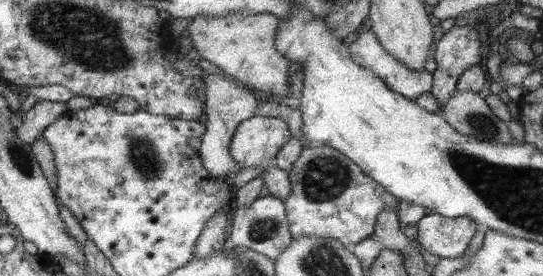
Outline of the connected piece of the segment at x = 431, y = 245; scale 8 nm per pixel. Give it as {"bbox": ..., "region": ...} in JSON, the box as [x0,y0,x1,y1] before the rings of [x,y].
{"bbox":[416,212,477,259],"region":[[[427,212],[416,225],[419,246],[440,259],[462,256],[477,229],[471,218],[446,218],[432,212]]]}

